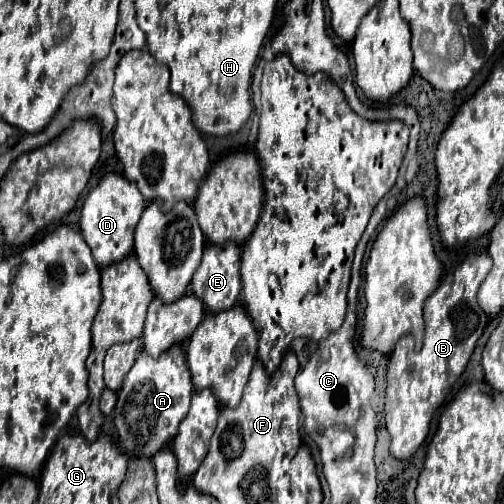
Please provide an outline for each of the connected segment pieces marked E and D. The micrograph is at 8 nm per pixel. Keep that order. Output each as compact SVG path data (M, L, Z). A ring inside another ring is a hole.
M228 244L224 250L218 246L206 246L190 288L200 300L204 300L210 312L236 306L242 292L240 248L234 244Z
M106 174L100 184L90 190L82 206L80 230L98 268L108 268L108 264L116 264L116 260L124 260L124 256L132 254L134 230L144 212L144 206L144 198L140 196L136 184L130 184L124 180L124 176L118 174Z

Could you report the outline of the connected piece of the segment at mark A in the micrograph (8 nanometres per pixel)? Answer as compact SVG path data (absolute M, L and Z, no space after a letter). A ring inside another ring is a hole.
M182 346L168 348L168 352L160 354L160 358L152 358L142 350L124 378L114 408L114 424L124 450L130 456L152 458L160 448L172 442L178 432L178 424L188 414L192 394L194 386Z

